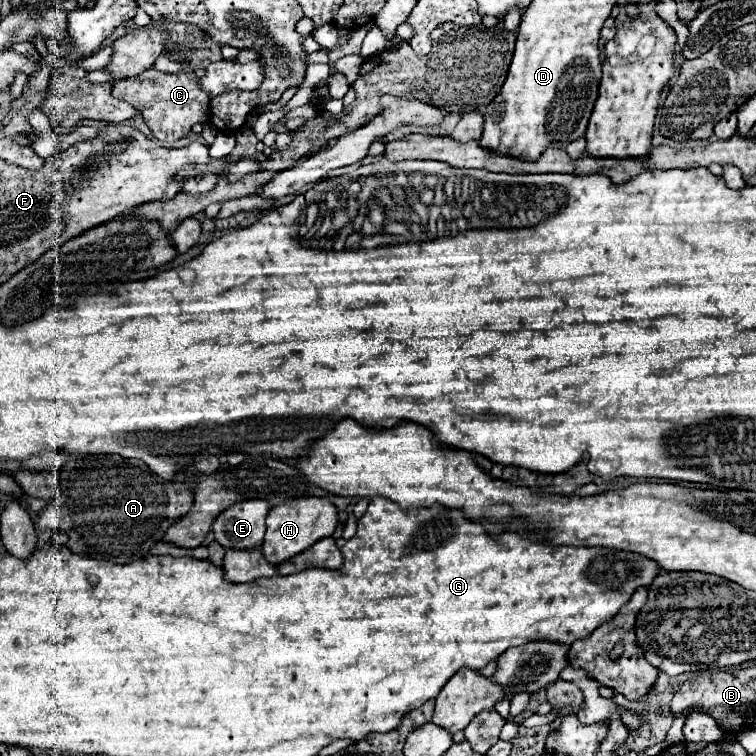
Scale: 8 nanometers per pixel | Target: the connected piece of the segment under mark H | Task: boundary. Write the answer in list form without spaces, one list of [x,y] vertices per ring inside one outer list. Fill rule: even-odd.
[[[302,497],[302,499],[290,499],[278,505],[276,509],[270,509],[266,517],[266,537],[262,543],[262,555],[272,563],[280,565],[294,557],[296,553],[302,553],[304,549],[312,547],[316,541],[330,537],[338,525],[338,511],[328,499],[320,497]]]

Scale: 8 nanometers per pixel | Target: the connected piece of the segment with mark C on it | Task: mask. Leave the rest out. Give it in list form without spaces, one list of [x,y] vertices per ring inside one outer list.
[[[148,69],[134,79],[124,79],[124,81],[114,83],[112,85],[112,97],[134,105],[142,113],[142,117],[144,117],[146,125],[150,127],[150,131],[154,133],[154,137],[158,141],[162,141],[164,145],[186,137],[196,123],[208,121],[210,99],[200,89],[200,79],[190,69],[188,69],[188,73],[180,71],[178,75]]]

